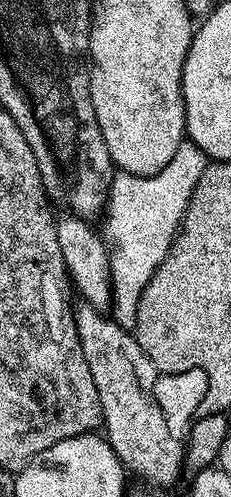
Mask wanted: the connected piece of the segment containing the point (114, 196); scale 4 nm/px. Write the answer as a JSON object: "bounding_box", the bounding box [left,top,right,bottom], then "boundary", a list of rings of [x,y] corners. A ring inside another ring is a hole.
{"bounding_box":[103,139,206,330],"boundary":[[[185,139],[179,151],[175,151],[175,159],[171,159],[163,171],[150,177],[131,177],[118,172],[109,184],[109,199],[103,213],[103,233],[109,244],[109,277],[113,280],[111,316],[124,329],[132,330],[137,324],[139,299],[181,231],[181,220],[185,218],[189,201],[206,164],[204,151]]]}

